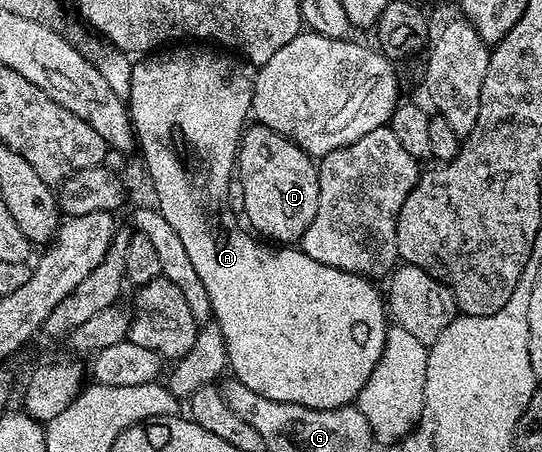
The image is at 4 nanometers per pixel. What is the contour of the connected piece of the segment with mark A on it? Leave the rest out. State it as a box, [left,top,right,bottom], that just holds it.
[126,45,390,409]

